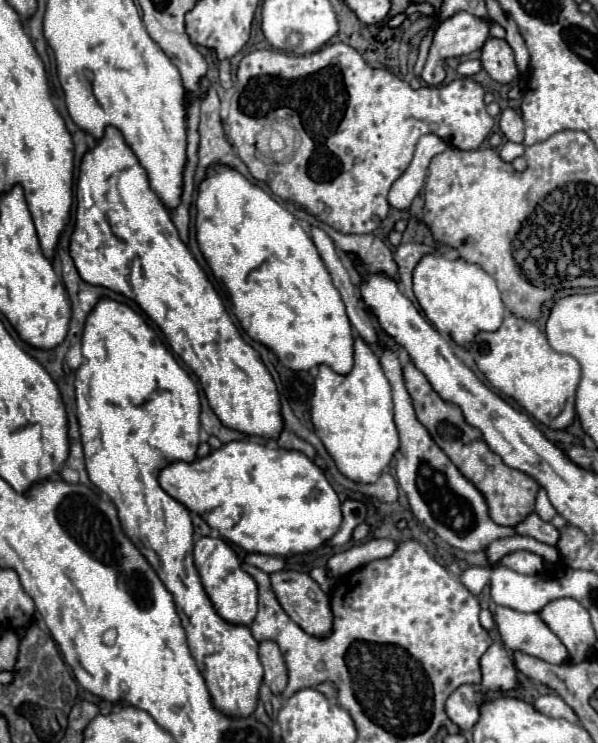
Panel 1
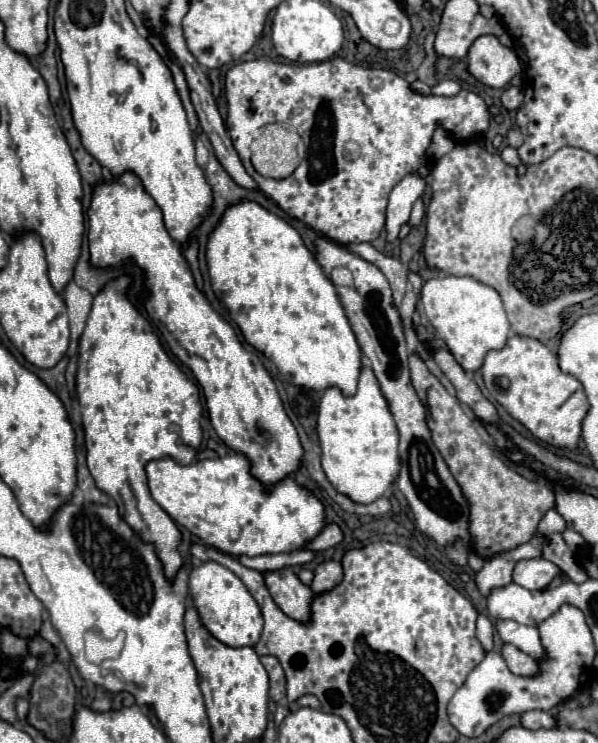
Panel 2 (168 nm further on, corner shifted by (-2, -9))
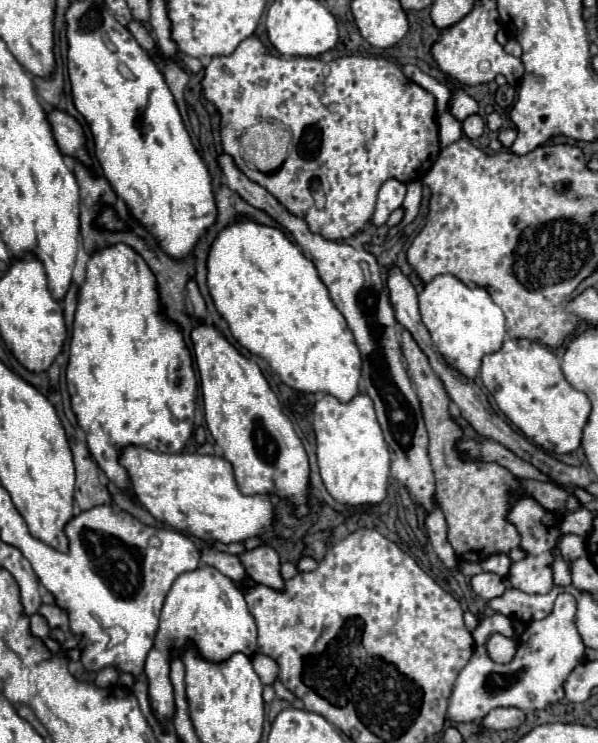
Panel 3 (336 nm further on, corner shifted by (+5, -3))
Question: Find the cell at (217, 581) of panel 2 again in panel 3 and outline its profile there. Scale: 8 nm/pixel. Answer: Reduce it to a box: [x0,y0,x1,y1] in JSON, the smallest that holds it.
[144,565,258,727]

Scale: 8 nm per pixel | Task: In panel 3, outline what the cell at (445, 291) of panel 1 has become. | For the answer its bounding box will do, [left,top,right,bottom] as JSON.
[420,275,510,379]

